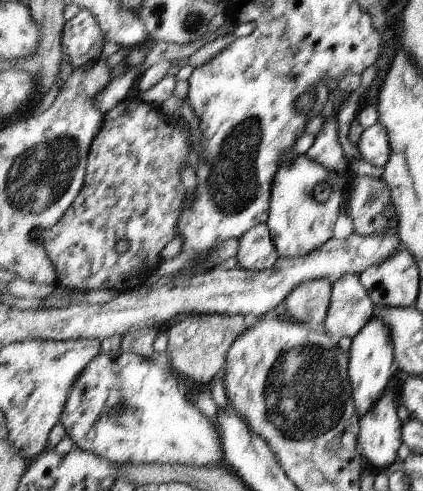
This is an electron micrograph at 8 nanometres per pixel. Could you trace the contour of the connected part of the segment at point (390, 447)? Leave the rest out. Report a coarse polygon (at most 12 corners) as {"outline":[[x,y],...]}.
{"outline":[[396,387],[358,423],[362,457],[375,471],[398,459]]}

